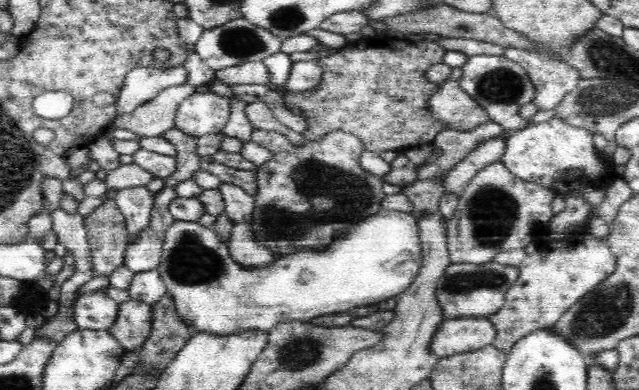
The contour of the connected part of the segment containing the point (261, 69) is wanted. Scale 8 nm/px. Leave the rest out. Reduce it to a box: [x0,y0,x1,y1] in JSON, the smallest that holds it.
[215,60,270,85]

